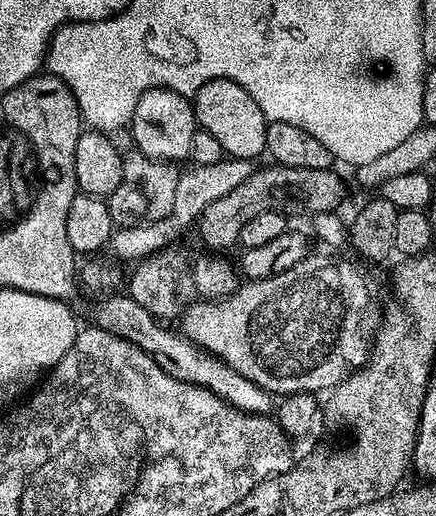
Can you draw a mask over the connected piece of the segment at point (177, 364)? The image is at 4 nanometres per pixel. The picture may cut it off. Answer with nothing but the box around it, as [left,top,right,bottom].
[95,293,275,416]

